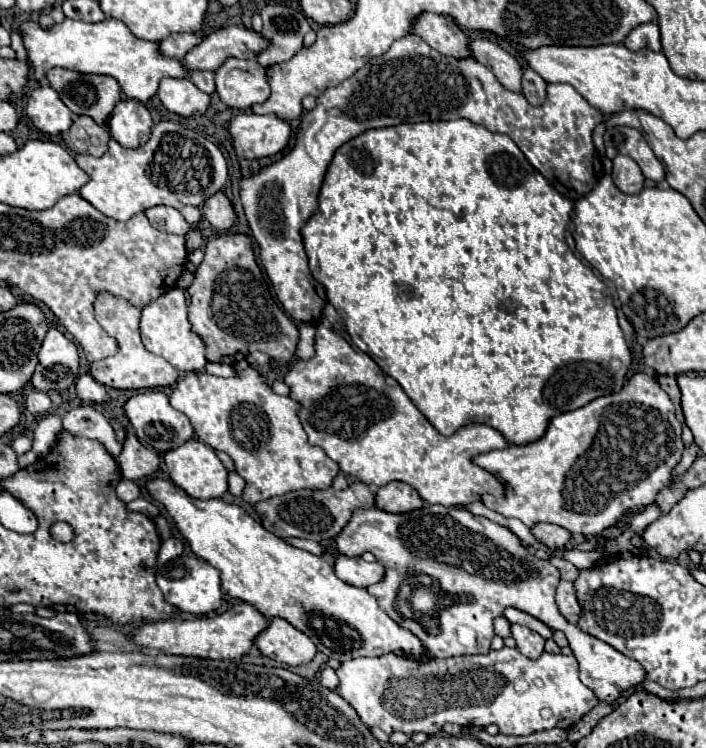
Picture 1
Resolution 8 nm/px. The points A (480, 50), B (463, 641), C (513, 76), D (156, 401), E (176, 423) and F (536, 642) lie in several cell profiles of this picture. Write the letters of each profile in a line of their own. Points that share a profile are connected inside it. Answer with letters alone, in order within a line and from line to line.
A C
B
D E
F

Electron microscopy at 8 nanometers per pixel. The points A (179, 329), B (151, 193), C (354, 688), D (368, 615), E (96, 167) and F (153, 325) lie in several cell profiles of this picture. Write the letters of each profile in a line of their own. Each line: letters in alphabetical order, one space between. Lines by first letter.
A F
B E
C
D

